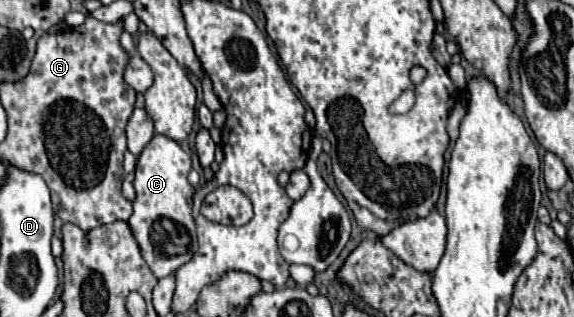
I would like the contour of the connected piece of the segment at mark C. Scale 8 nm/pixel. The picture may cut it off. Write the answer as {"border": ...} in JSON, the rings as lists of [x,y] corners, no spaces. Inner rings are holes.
{"border":[[[154,135],[152,141],[144,147],[144,151],[138,157],[136,163],[136,179],[134,179],[134,189],[136,189],[136,199],[134,199],[134,213],[128,221],[144,261],[148,263],[150,271],[156,277],[166,277],[174,273],[180,265],[186,263],[186,255],[168,255],[164,249],[156,249],[152,243],[152,227],[160,219],[170,219],[176,223],[176,227],[186,229],[188,237],[192,239],[192,247],[196,249],[196,225],[192,219],[192,195],[194,187],[188,183],[188,173],[192,169],[190,155],[182,151],[182,147],[166,137],[166,135]]]}

